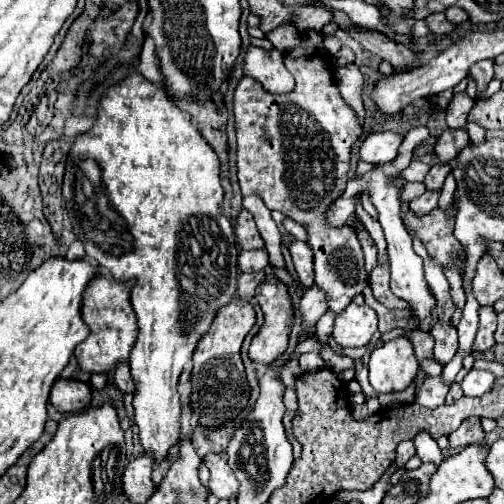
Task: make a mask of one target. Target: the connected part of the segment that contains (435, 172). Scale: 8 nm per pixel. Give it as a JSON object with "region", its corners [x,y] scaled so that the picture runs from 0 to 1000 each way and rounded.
{"region":[[[863,325],[851,345],[843,349],[839,365],[847,369],[847,377],[875,377],[879,373],[879,361],[887,353],[887,345],[895,341],[895,329],[891,325]]]}

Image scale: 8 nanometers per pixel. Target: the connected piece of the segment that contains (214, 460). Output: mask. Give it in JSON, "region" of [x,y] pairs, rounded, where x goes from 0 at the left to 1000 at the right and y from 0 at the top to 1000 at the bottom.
{"region":[[[411,901],[403,905],[403,921],[415,929],[419,948],[415,948],[415,976],[431,988],[470,988],[470,972],[474,972],[474,956],[462,940],[462,933],[454,929],[450,913],[438,909],[435,901]]]}

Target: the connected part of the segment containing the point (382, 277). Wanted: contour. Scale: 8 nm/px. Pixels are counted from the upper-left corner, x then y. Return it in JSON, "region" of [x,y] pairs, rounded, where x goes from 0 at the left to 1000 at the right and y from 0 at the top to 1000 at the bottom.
{"region":[[[748,520],[744,532],[732,544],[732,567],[740,571],[740,587],[748,599],[756,599],[768,611],[796,611],[812,615],[812,603],[804,595],[792,595],[772,575],[772,520]]]}

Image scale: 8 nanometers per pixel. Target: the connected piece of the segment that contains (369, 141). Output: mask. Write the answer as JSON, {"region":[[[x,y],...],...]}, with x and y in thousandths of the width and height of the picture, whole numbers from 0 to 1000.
{"region":[[[780,258],[740,262],[720,278],[712,310],[720,321],[736,321],[736,325],[776,321],[788,310],[796,282],[800,282],[800,266],[792,262],[780,262]]]}

